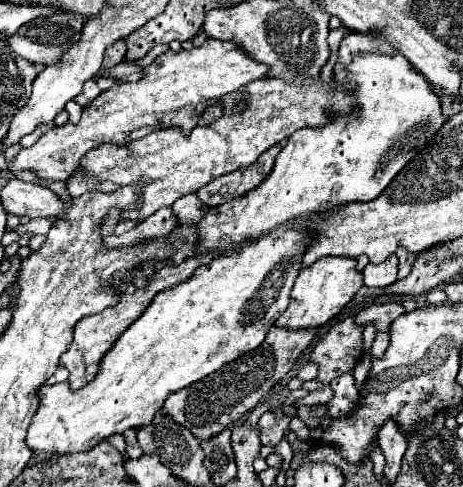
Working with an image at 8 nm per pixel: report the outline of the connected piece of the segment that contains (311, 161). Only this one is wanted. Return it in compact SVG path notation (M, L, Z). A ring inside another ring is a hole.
M349 32L341 40L333 80L353 94L353 112L333 116L323 128L297 130L287 140L287 146L277 156L275 166L263 184L241 198L209 208L199 222L201 240L197 254L219 248L225 256L215 258L213 264L207 264L205 268L197 268L197 272L183 284L159 292L141 318L135 320L103 356L97 378L85 388L73 392L65 381L52 386L44 384L37 390L39 408L27 432L27 446L37 462L47 462L53 456L63 454L87 452L115 432L121 434L127 428L149 424L155 412L161 410L167 396L257 348L265 340L267 330L285 312L289 292L301 270L301 256L311 244L311 234L295 230L289 222L301 214L325 212L333 206L349 202L375 200L377 194L381 194L383 188L387 188L387 184L397 176L397 172L401 172L401 168L433 140L433 136L441 130L441 124L447 120L441 114L439 98L431 90L429 80L419 74L399 50L377 34ZM233 246L241 246L241 250L235 252Z

